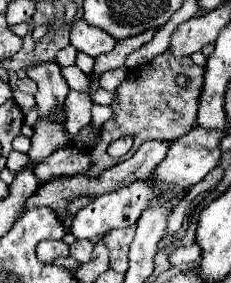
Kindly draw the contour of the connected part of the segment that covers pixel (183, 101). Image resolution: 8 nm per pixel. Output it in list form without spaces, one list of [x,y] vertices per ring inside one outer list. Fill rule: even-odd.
[[[170,51],[160,53],[154,57],[150,63],[130,69],[128,79],[116,89],[118,97],[112,103],[112,119],[104,123],[102,139],[100,145],[96,145],[92,153],[92,169],[88,175],[100,175],[104,169],[116,165],[118,161],[106,153],[106,143],[110,145],[112,141],[120,137],[132,137],[132,151],[136,151],[144,141],[176,141],[178,137],[186,135],[190,127],[194,127],[196,121],[196,103],[198,95],[202,89],[202,75],[204,67],[192,63],[190,57],[174,57]],[[184,75],[188,79],[186,87],[180,87],[176,83],[176,77]]]

